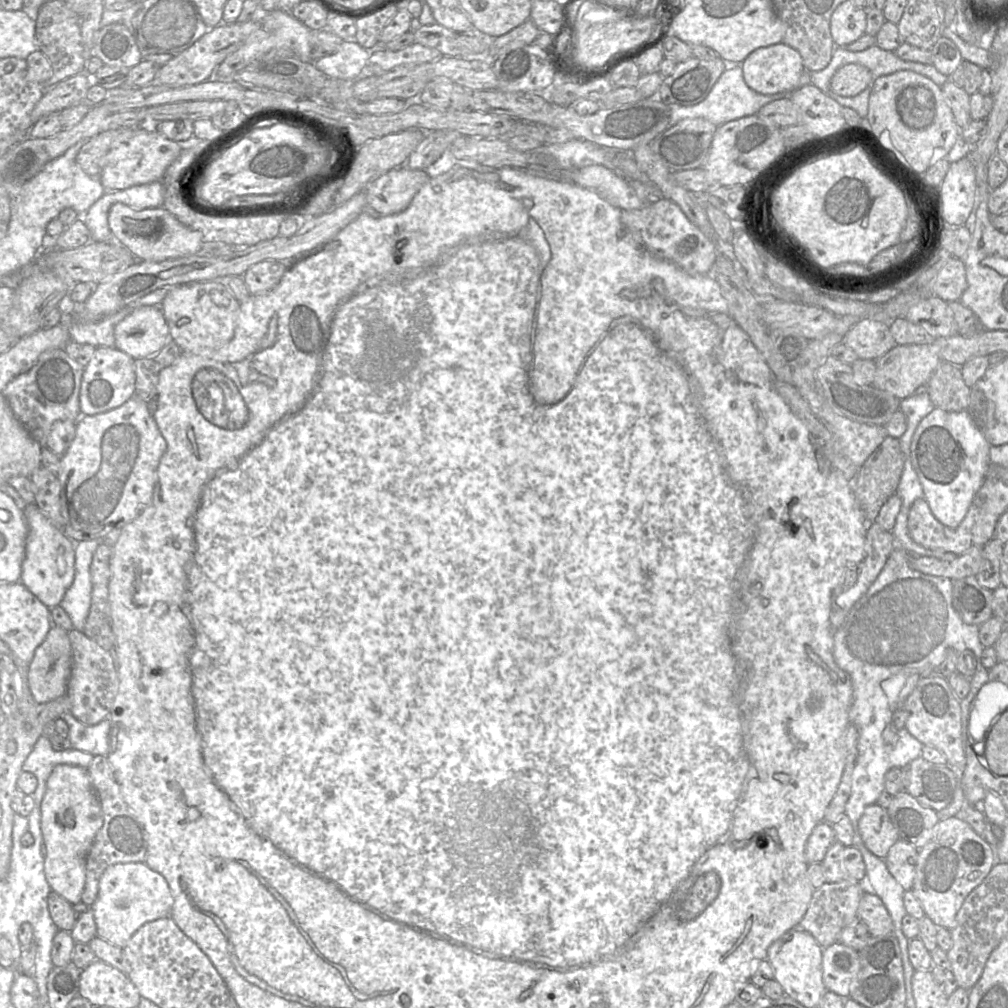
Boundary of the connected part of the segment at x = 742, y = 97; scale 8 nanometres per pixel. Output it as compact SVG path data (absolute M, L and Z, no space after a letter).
M741 62L736 67L725 69L718 80L715 82L709 94L701 102L690 106L669 104L669 127L676 124L680 120L687 118L703 118L718 127L727 122L734 121L742 117L756 115L763 106L774 100L782 99L789 94L791 93L763 95L752 90L744 80Z

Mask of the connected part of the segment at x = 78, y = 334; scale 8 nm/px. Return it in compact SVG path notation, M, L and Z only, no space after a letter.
M126 306L96 322L74 321L70 326L70 341L80 345L89 344L98 347L115 347L114 328L128 314L134 306Z

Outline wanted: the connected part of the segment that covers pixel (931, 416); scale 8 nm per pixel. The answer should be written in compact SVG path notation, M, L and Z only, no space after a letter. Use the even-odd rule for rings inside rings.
M935 407L918 424L910 446L911 461L923 487L924 498L943 525L956 528L965 518L985 481L990 447L967 410L945 411Z

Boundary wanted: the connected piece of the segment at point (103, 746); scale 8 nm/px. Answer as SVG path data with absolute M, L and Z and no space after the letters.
M70 713L61 715L69 732L67 740L69 749L79 750L91 755L105 756L108 750L109 723L107 719L96 725L85 726Z

